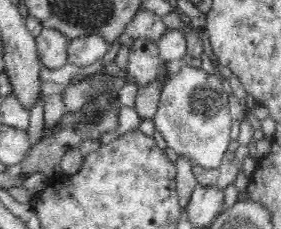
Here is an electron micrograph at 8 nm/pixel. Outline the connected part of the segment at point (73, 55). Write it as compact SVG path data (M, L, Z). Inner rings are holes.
M79 36L68 42L66 61L79 67L87 67L103 58L109 47L110 44L102 36Z

